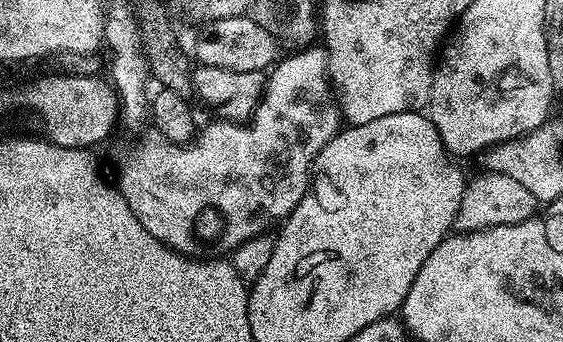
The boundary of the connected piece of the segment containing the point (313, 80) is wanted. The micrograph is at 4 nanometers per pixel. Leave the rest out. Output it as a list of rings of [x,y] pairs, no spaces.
[[[322,46],[314,47],[303,47],[301,50],[295,51],[298,52],[295,56],[290,56],[287,60],[285,58],[279,59],[269,69],[258,105],[255,106],[254,113],[249,120],[235,122],[233,120],[214,118],[214,121],[203,132],[201,129],[188,144],[174,144],[167,138],[165,131],[162,130],[146,132],[131,146],[130,152],[123,154],[122,161],[118,164],[118,180],[116,179],[118,193],[122,195],[124,202],[128,202],[132,214],[136,214],[140,226],[144,226],[144,230],[148,230],[148,234],[152,234],[152,238],[156,238],[162,244],[167,244],[169,248],[174,249],[181,256],[222,258],[233,253],[234,249],[239,248],[244,242],[259,239],[265,233],[262,231],[273,220],[279,219],[278,221],[281,221],[290,215],[290,211],[306,194],[308,173],[311,171],[314,159],[320,154],[320,150],[324,150],[324,146],[328,146],[331,138],[340,131],[340,109],[326,71],[326,49]]]

